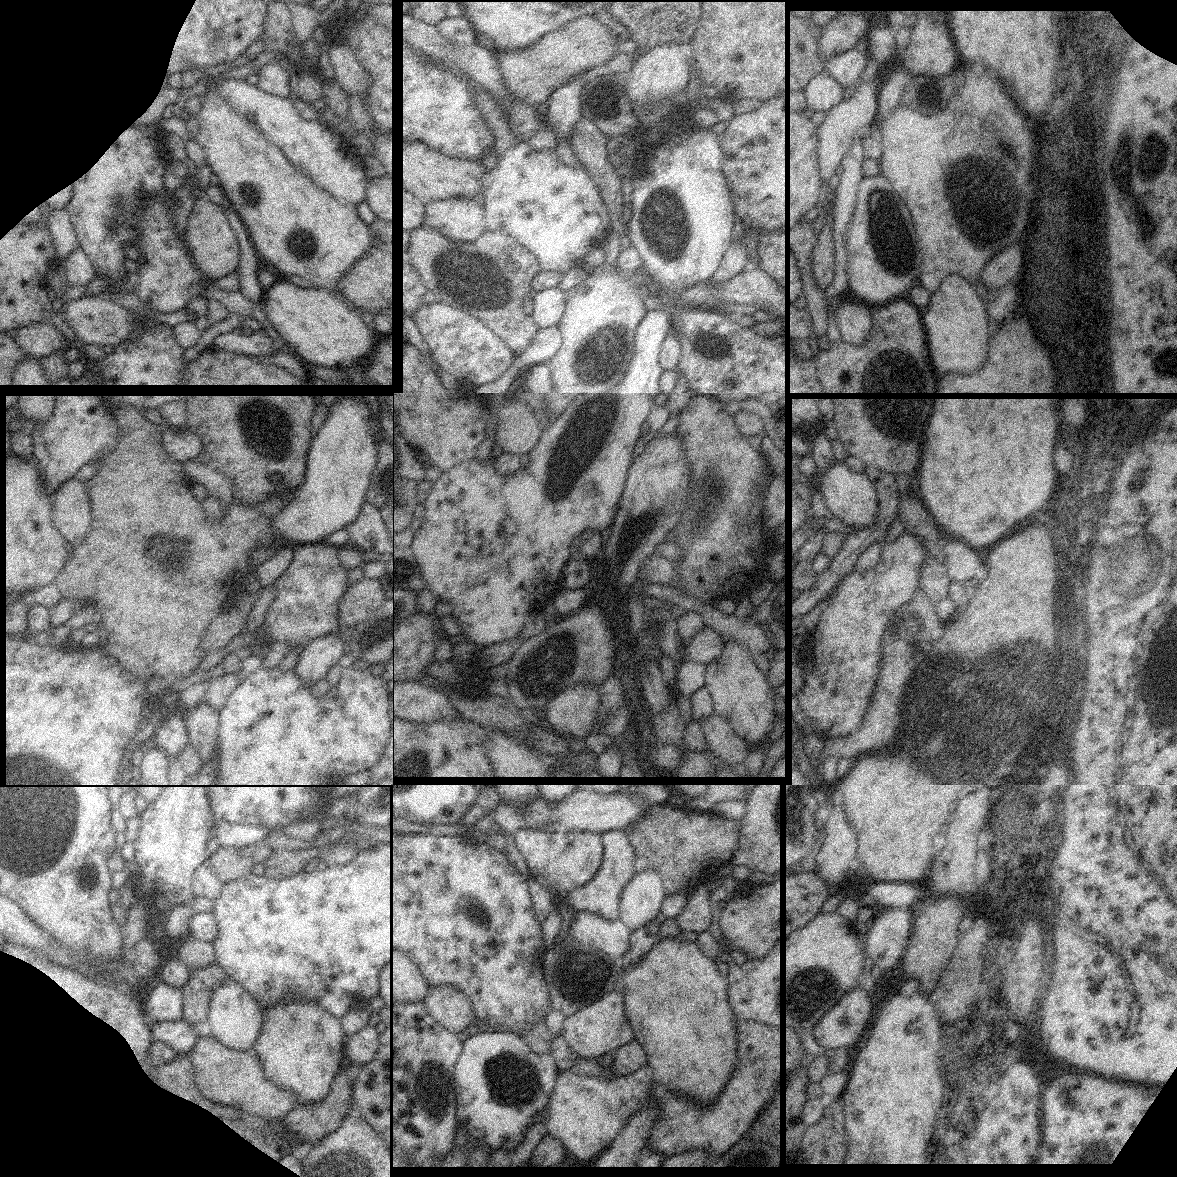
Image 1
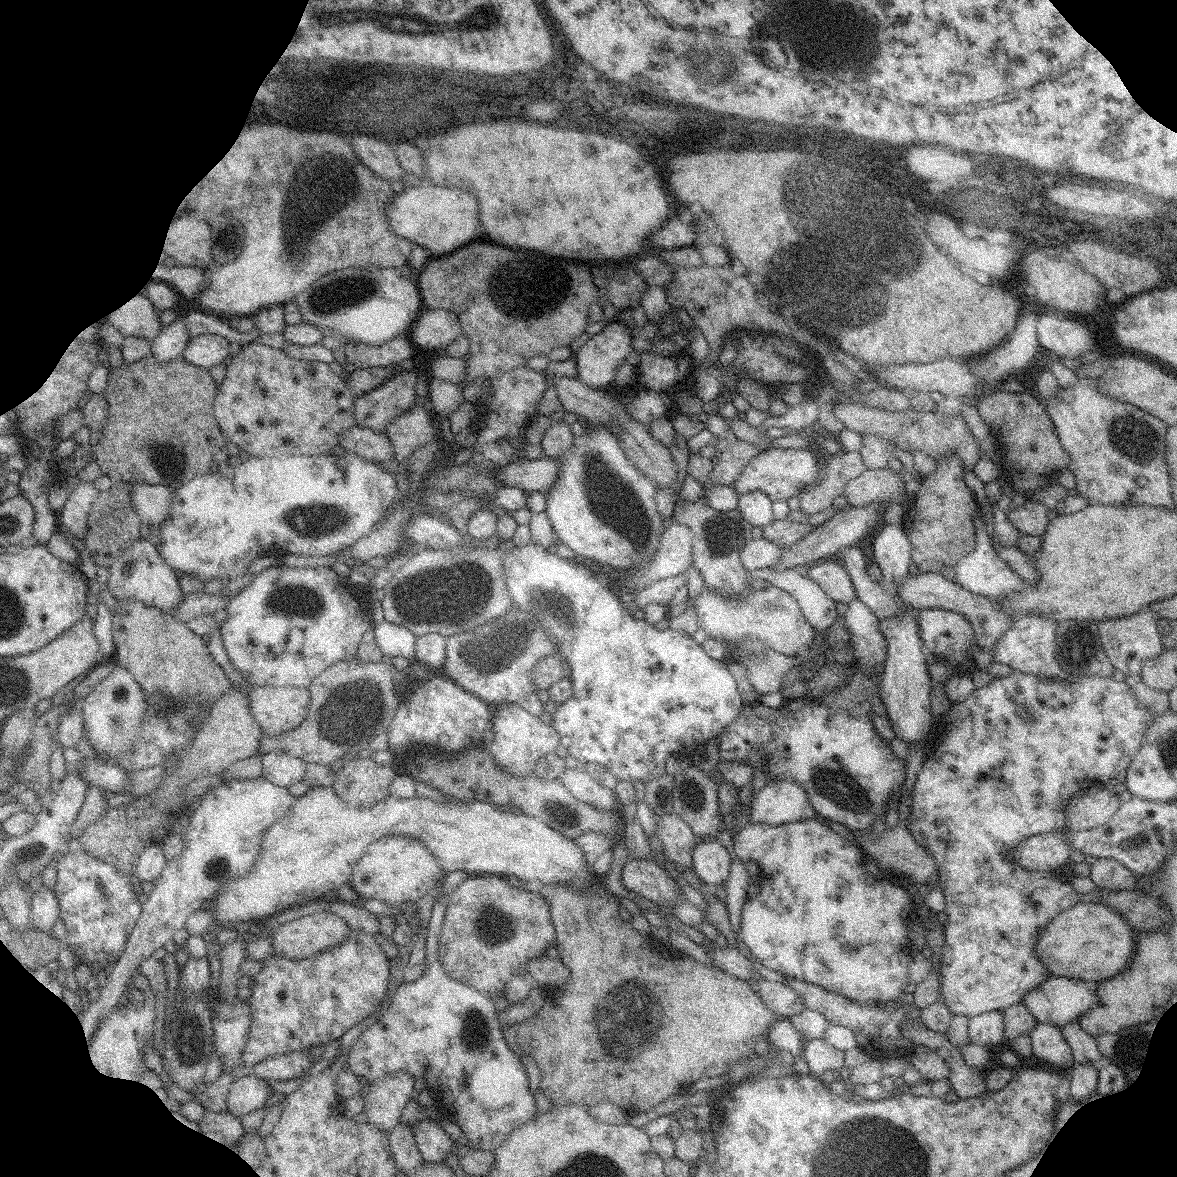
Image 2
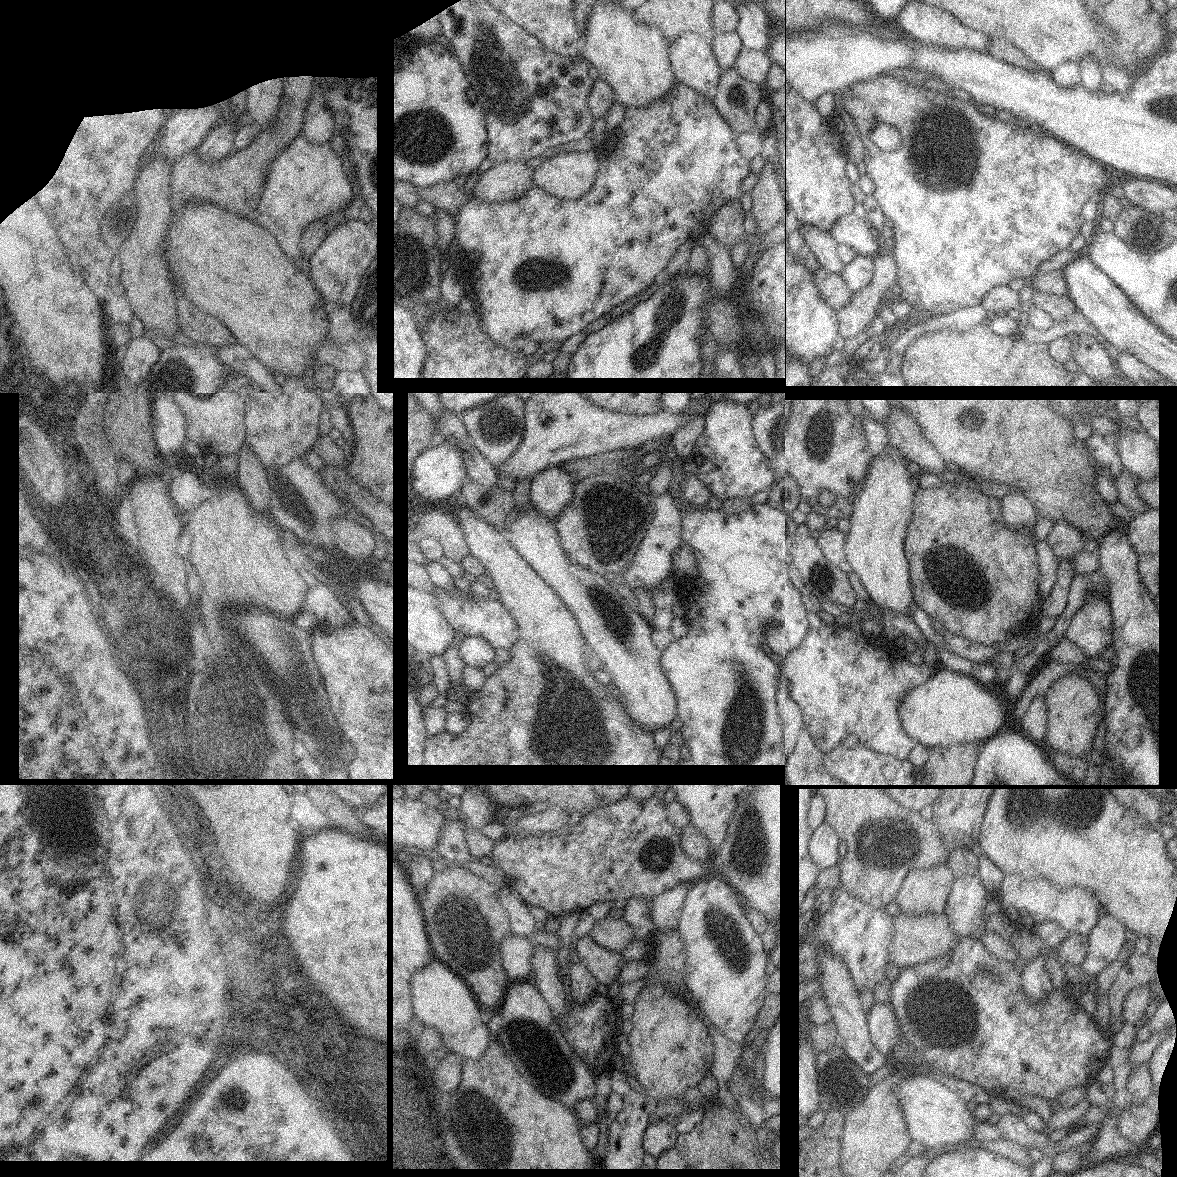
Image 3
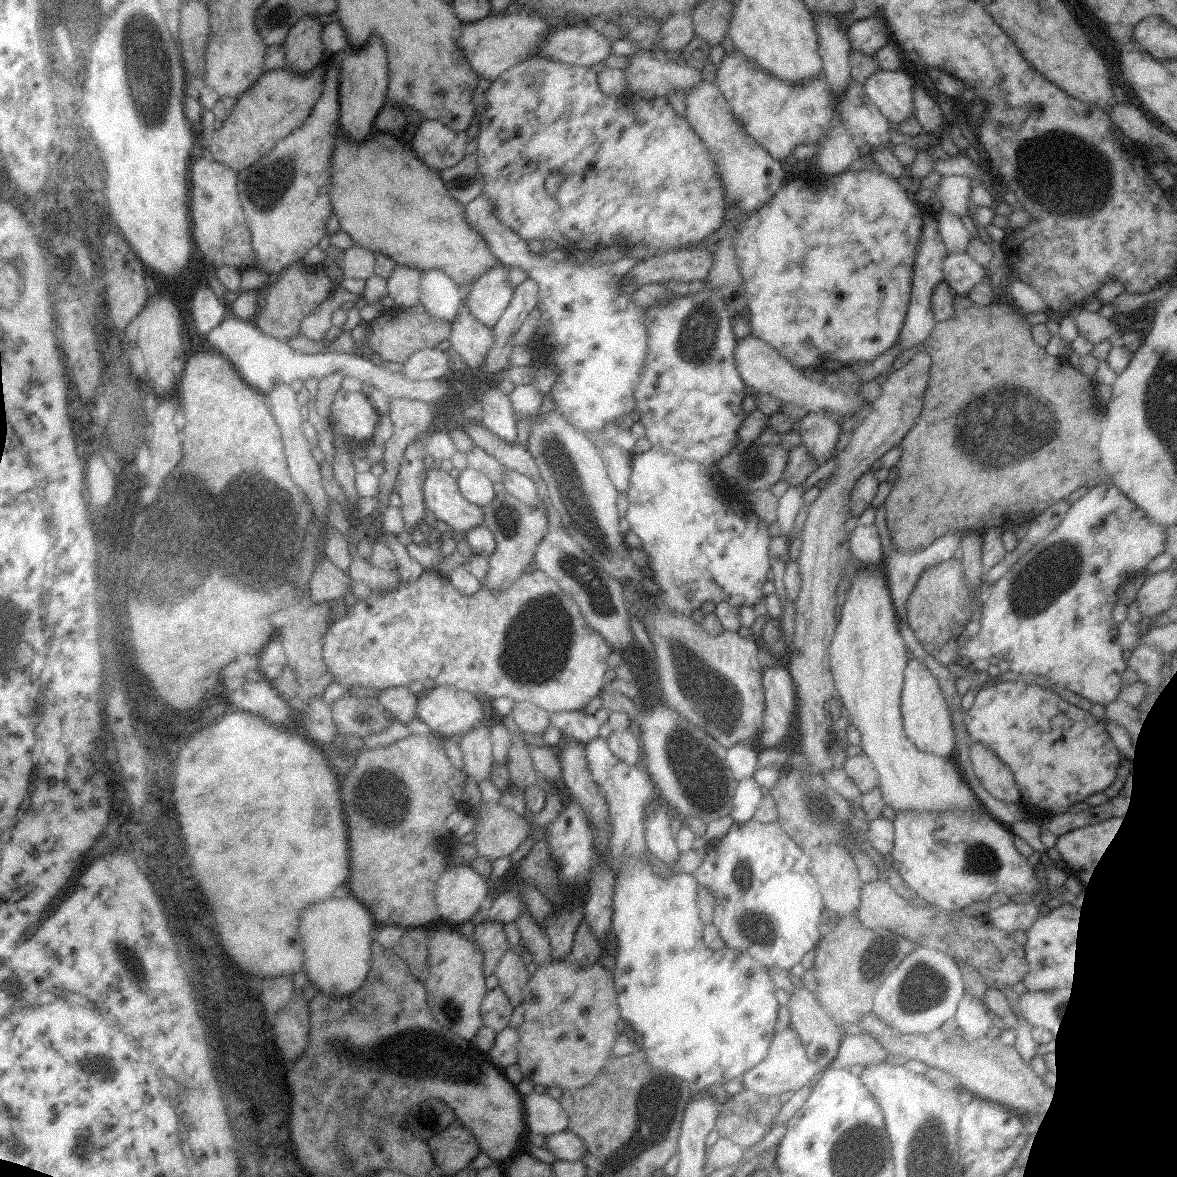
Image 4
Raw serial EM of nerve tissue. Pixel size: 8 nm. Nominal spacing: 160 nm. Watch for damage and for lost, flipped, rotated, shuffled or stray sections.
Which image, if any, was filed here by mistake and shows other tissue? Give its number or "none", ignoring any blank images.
none

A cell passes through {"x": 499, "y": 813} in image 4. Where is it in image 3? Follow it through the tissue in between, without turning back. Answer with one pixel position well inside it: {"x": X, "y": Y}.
{"x": 468, "y": 922}

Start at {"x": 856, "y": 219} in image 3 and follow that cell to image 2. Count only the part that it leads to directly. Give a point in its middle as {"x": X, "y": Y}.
{"x": 818, "y": 1056}

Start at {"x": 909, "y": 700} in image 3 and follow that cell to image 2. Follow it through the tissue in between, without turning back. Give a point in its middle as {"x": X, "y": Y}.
{"x": 394, "y": 870}

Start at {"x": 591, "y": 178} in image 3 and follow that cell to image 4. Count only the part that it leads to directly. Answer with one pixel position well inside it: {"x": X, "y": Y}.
{"x": 752, "y": 176}

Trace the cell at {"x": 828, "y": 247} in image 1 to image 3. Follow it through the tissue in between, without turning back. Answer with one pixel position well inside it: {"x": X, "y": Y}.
{"x": 583, "y": 985}

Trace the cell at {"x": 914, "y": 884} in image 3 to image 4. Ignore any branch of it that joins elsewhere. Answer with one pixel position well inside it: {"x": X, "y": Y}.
{"x": 836, "y": 872}

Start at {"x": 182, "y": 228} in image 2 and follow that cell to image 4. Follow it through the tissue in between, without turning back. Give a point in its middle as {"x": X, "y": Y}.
{"x": 454, "y": 1148}

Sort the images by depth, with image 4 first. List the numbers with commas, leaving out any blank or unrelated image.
4, 2, 1, 3

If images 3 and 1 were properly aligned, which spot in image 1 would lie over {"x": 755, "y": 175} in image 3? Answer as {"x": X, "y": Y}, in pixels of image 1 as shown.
{"x": 227, "y": 895}

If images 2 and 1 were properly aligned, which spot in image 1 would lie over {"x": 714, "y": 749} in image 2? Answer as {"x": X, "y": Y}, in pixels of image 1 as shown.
{"x": 455, "y": 623}

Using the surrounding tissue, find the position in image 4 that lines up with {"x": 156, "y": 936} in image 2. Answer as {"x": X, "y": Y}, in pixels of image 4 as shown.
{"x": 1071, "y": 887}

